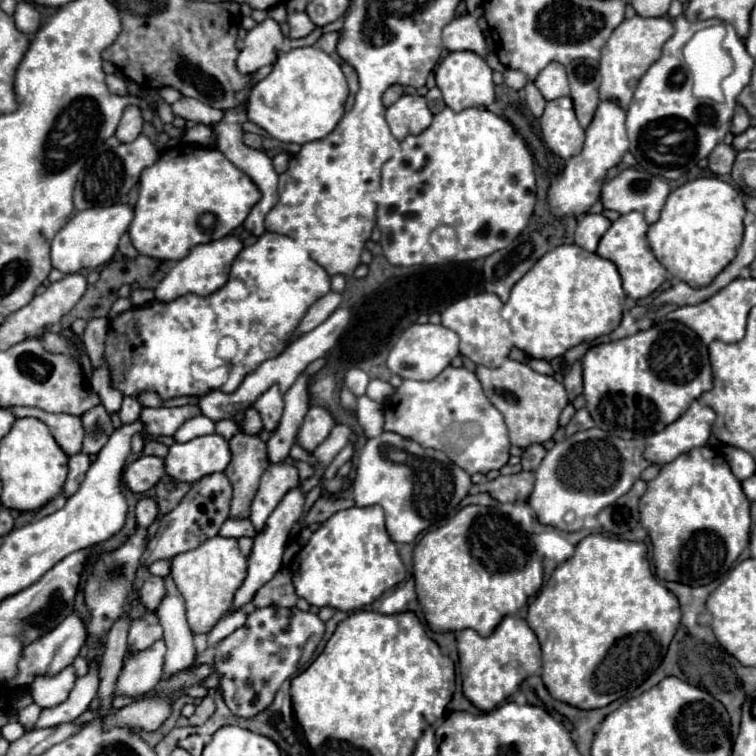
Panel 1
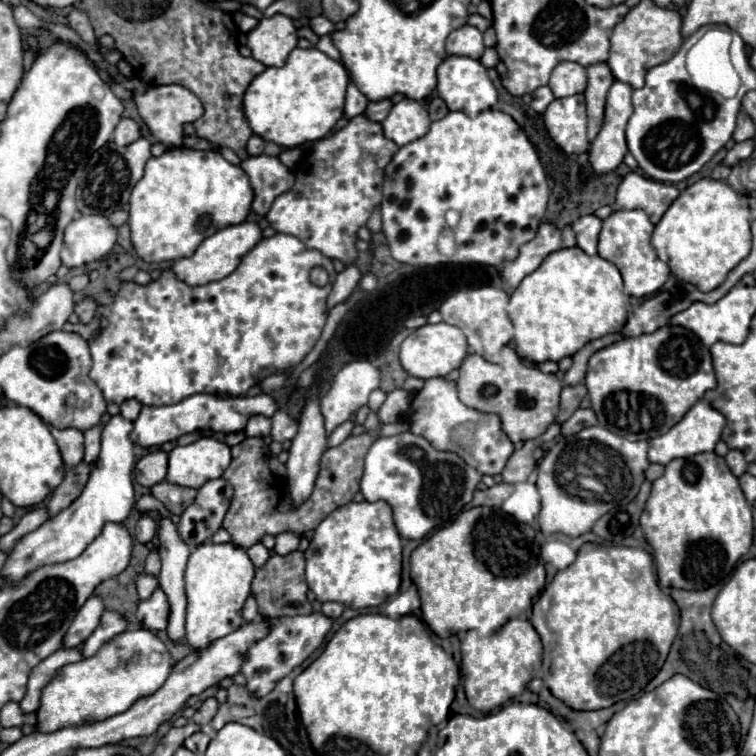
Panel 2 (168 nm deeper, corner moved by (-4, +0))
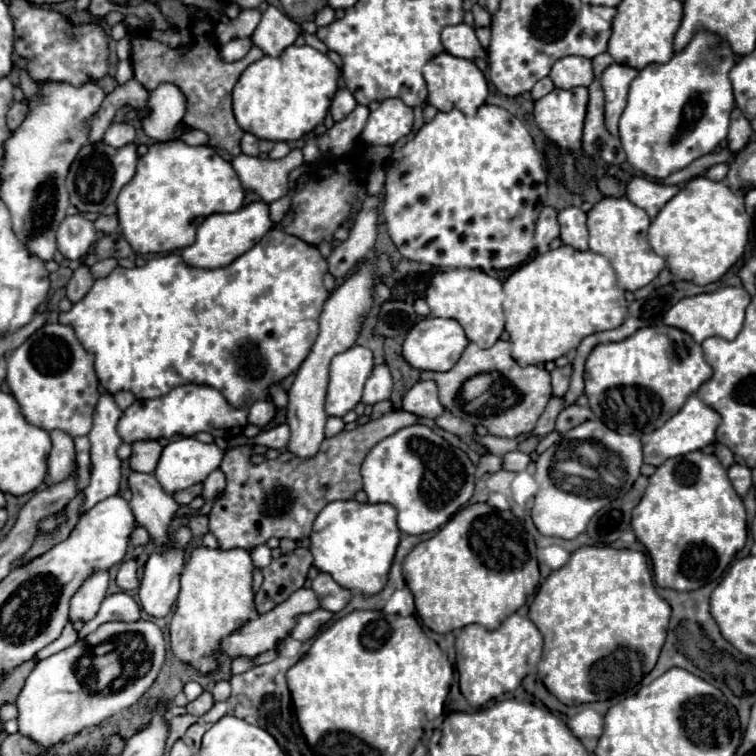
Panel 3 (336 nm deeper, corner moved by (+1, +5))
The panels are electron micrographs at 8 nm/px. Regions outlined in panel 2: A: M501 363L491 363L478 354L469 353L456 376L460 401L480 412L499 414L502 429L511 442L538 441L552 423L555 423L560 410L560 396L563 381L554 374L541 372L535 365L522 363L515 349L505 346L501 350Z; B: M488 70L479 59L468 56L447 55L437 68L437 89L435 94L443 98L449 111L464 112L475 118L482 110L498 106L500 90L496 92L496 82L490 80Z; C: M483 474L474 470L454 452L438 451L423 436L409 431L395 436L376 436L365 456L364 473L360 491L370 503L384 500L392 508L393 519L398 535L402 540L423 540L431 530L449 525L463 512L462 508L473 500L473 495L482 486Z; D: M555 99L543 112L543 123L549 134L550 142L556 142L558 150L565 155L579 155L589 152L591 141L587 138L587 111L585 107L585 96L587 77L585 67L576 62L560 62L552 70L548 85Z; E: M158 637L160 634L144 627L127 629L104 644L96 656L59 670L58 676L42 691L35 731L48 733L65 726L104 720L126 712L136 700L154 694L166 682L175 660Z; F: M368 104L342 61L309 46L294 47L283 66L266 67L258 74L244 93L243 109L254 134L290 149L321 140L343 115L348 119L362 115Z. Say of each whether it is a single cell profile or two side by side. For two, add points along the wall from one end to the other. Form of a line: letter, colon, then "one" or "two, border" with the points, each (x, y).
A: one
B: one
C: one
D: two, border (582, 93), (568, 95), (555, 98)
E: one
F: two, border (350, 80), (347, 83), (344, 96), (344, 114)

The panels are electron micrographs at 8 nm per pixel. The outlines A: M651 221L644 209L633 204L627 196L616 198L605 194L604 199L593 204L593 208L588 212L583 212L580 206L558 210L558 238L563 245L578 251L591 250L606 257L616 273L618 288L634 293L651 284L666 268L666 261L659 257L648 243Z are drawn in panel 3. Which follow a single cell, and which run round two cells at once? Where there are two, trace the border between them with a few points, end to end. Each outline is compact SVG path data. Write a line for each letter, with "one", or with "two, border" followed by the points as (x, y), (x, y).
A: two, border (586, 212), (587, 231), (588, 249)

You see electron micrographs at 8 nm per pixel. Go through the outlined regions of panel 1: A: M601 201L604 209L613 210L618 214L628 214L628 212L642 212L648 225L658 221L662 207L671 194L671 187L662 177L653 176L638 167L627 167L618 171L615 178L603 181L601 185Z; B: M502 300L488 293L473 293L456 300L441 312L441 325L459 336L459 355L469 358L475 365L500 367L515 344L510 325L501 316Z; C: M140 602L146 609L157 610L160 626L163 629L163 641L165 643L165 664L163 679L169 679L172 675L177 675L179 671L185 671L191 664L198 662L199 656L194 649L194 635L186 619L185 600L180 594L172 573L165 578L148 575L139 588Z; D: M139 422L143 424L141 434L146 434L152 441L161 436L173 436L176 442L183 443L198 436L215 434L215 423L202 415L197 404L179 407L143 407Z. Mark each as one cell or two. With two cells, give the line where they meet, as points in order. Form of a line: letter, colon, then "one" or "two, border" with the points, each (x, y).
A: one
B: one
C: two, border (163, 578), (165, 593), (157, 609)
D: two, border (201, 415), (190, 417), (173, 436)

